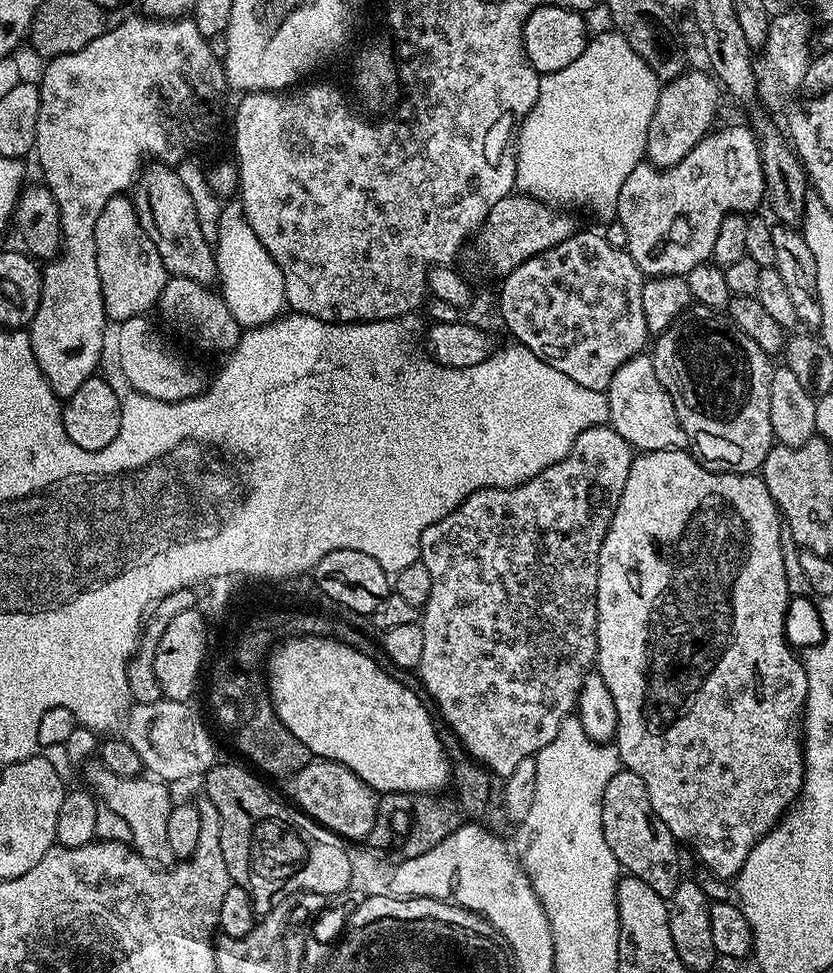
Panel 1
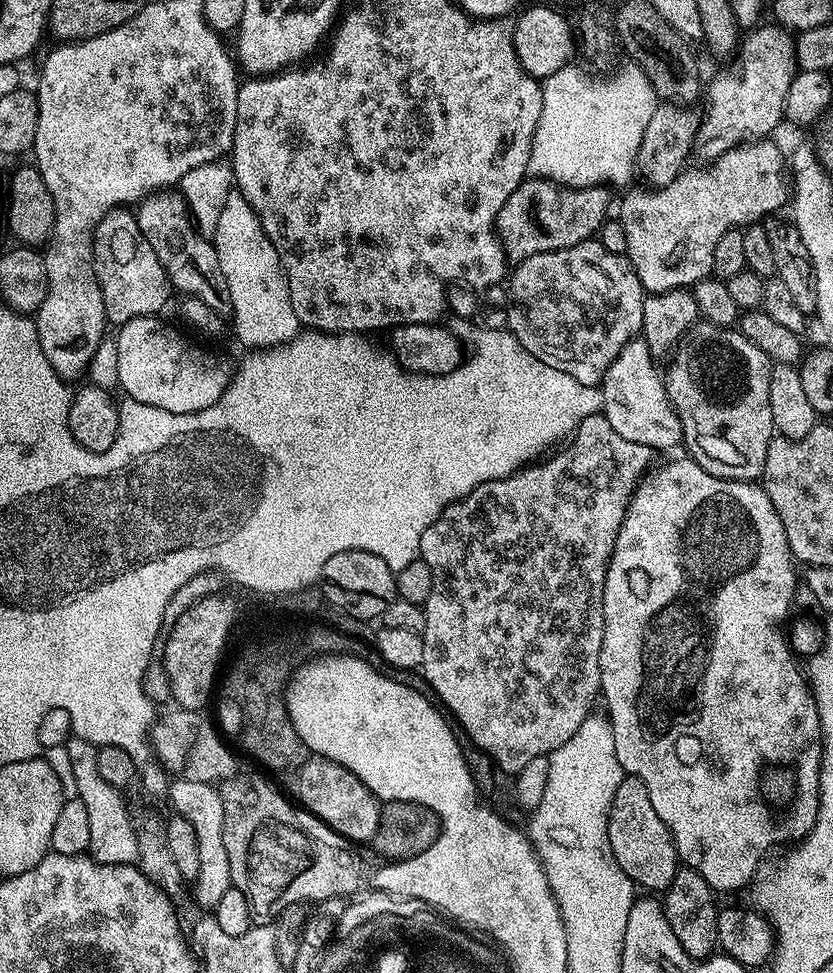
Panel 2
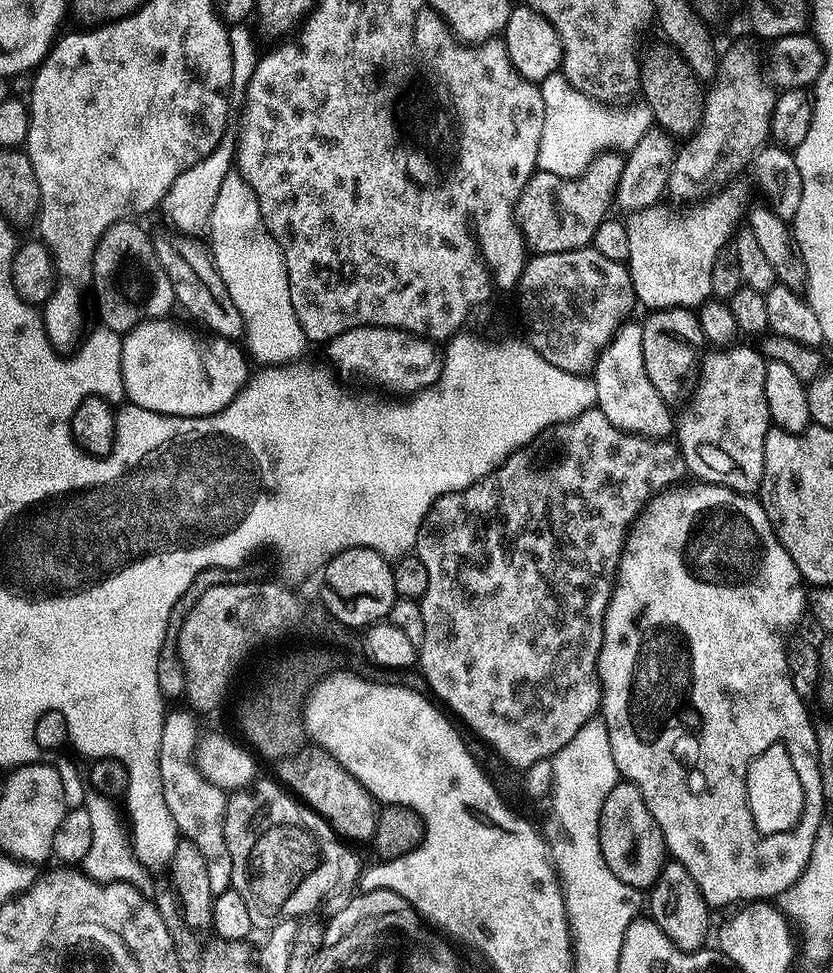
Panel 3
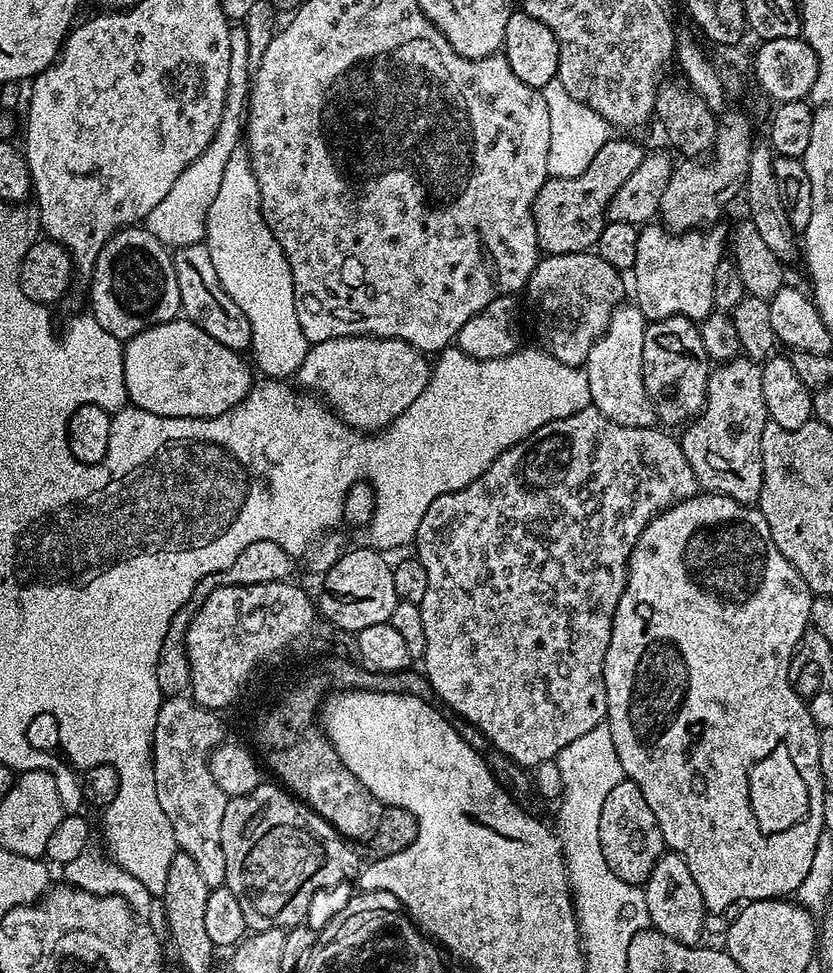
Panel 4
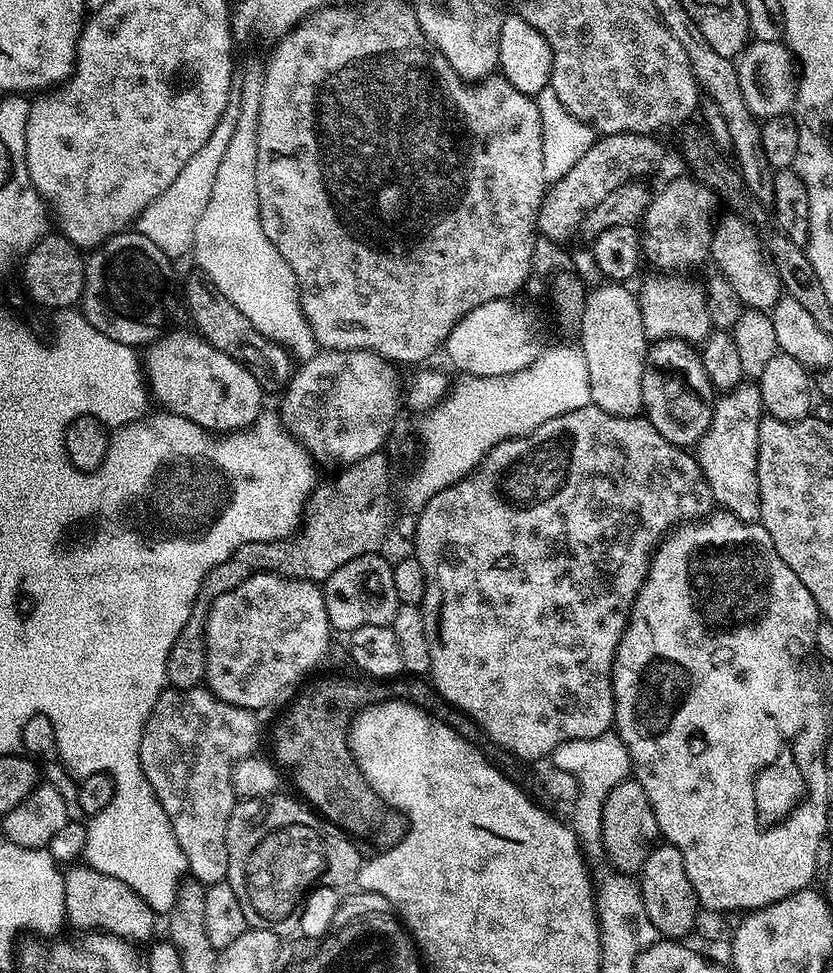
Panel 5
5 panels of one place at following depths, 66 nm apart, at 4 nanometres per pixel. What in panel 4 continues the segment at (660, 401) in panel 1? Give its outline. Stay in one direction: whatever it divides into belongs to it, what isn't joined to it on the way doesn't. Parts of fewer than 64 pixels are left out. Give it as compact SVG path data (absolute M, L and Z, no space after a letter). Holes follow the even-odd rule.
M628 302L617 308L586 361L591 407L627 428L651 428L657 423L656 407L644 385L642 338L645 323L635 303Z

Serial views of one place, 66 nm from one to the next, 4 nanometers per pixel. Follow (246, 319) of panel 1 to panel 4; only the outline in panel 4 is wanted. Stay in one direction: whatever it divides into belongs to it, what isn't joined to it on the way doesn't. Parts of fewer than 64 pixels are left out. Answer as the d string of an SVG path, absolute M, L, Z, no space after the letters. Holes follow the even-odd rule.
M239 146L228 159L222 174L222 183L207 216L204 240L210 254L210 262L214 262L214 270L218 270L218 278L224 284L226 294L230 294L234 302L238 302L238 310L242 310L242 314L246 314L250 322L252 331L250 352L251 355L256 355L255 367L257 369L260 367L264 371L263 375L268 378L295 377L310 345L306 334L302 334L302 326L298 326L298 310L294 310L294 282L288 259L261 214L260 191L249 162L247 147Z

